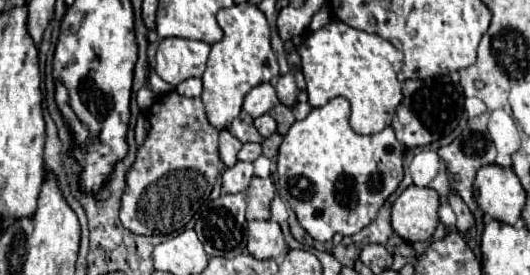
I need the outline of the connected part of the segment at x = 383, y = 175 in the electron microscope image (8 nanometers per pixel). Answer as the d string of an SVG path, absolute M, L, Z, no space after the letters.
M336 97L326 105L312 109L312 113L306 119L296 121L280 145L278 195L290 203L300 225L316 241L330 241L336 233L348 237L362 231L366 225L370 225L372 219L376 219L378 209L396 191L396 187L404 177L402 171L404 145L394 137L394 129L386 127L376 135L364 137L352 131L348 119L350 119L350 103L344 97Z

